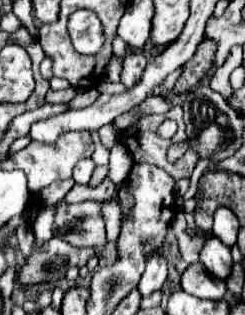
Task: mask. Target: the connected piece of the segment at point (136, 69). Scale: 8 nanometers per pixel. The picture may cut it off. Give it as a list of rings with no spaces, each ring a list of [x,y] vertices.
[[[142,51],[138,53],[132,53],[124,59],[122,63],[122,73],[120,73],[120,81],[128,87],[128,85],[134,85],[134,81],[138,81],[138,77],[142,77],[142,71],[146,69],[146,55]]]

